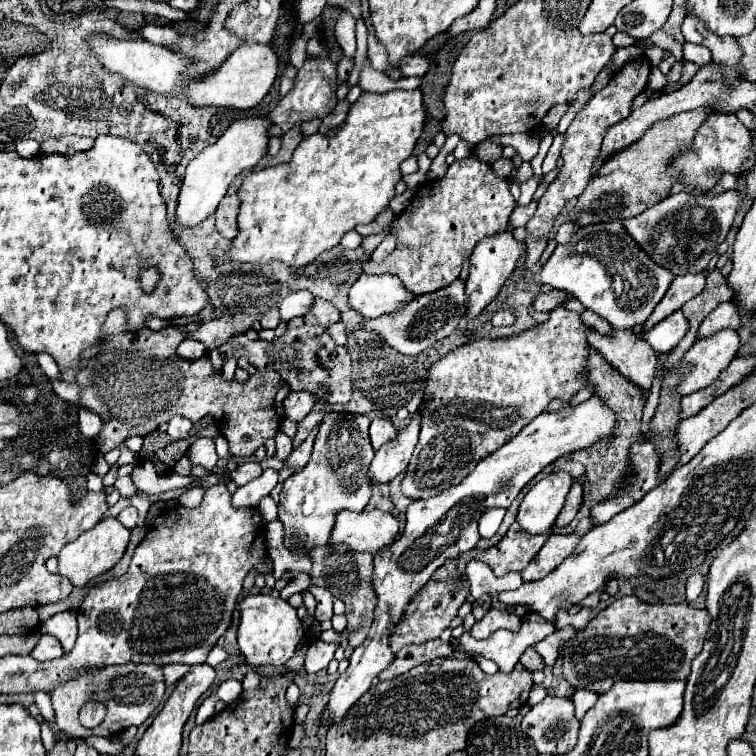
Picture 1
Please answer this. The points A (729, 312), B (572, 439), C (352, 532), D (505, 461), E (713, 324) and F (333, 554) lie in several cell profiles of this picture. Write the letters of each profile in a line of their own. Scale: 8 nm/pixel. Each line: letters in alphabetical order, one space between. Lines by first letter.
A E
B D
C
F

